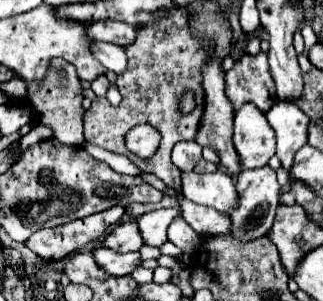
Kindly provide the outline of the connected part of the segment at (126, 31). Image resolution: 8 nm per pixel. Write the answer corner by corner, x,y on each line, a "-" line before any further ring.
104,21
104,23
86,23
88,39
92,41
110,41
116,45
128,45
134,41
134,27
120,21

